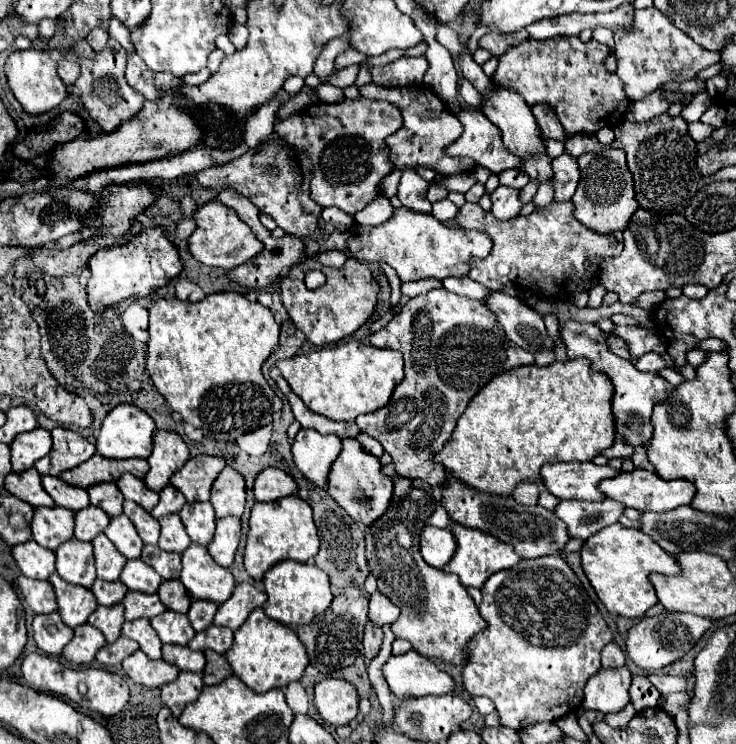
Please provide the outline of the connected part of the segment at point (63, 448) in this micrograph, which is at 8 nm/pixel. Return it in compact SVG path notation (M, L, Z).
M60 426L52 430L52 440L52 450L34 464L42 476L58 476L64 470L72 470L96 452L94 444L88 442L84 436Z

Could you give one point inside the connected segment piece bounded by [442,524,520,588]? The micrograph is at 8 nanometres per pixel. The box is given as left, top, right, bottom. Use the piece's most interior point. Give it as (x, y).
(478, 556)

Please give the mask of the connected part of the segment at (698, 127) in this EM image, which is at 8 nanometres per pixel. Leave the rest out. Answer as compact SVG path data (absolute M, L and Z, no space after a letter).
M692 122L692 124L688 124L688 128L690 128L688 134L690 134L692 140L698 142L698 144L700 144L702 140L706 140L706 138L712 134L712 130L714 130L712 126L706 126L706 124L702 124L702 122Z

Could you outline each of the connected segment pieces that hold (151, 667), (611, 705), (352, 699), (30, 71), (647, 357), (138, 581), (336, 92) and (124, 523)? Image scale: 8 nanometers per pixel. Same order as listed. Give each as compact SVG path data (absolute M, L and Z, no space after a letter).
M142 650L134 652L122 662L124 674L132 678L136 684L142 684L146 688L158 688L162 684L168 684L178 678L180 670L166 660L150 660Z
M626 666L620 668L602 668L596 676L592 676L584 688L584 708L620 712L628 702L628 688L632 682L632 674Z
M328 678L316 684L316 708L324 722L332 726L350 724L358 714L358 692L348 680Z
M30 48L30 50L12 52L6 60L4 72L6 72L6 80L8 80L12 94L16 96L16 100L28 114L36 116L36 114L48 112L48 110L56 108L66 98L66 86L56 72L56 62L52 60L50 52L46 52L46 50Z
M650 352L650 354L644 354L638 362L636 362L636 368L642 370L642 372L658 372L666 366L666 362L656 354L656 352Z
M128 560L120 574L120 580L128 586L128 590L154 594L162 582L162 576L158 576L154 568L150 568L142 560Z
M320 84L318 86L318 96L322 102L338 102L344 98L344 92L336 86L330 86L330 84Z
M120 514L116 518L110 520L110 524L106 526L104 534L110 538L110 542L126 556L126 558L140 558L142 554L142 540L134 528L134 524L130 522L130 518L126 514Z

